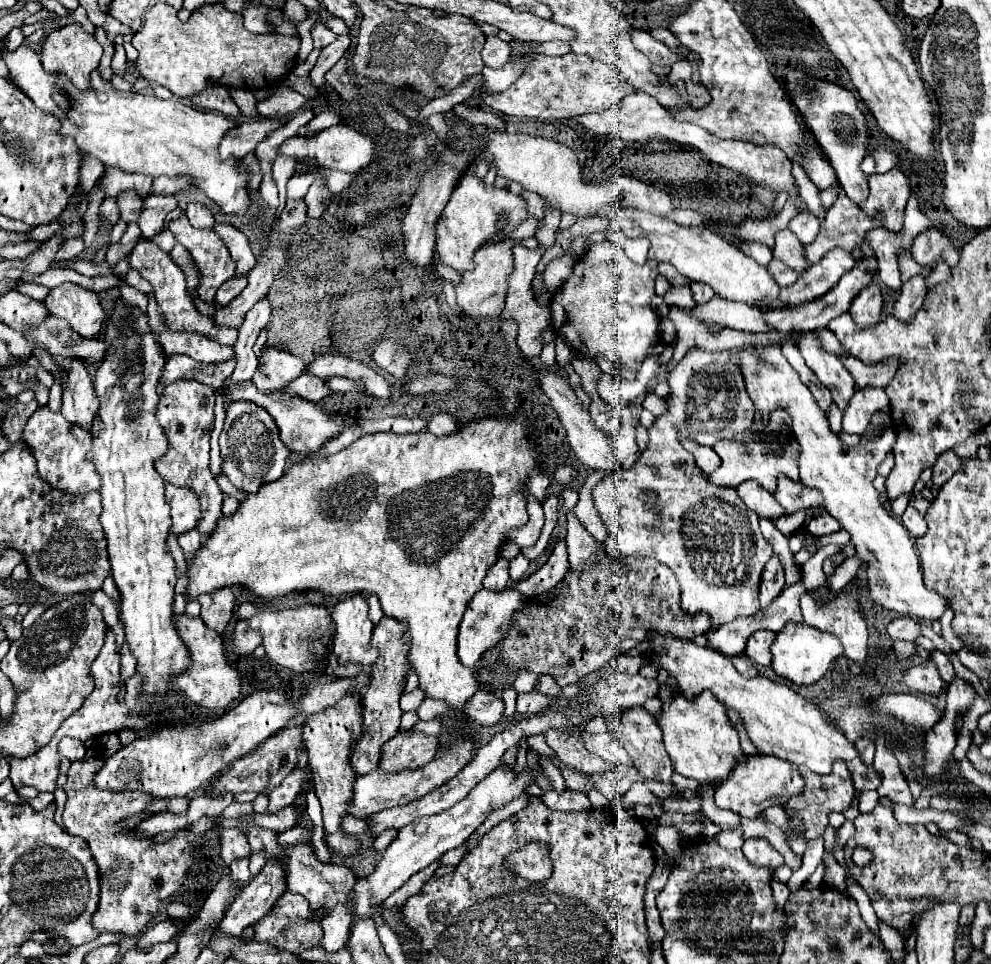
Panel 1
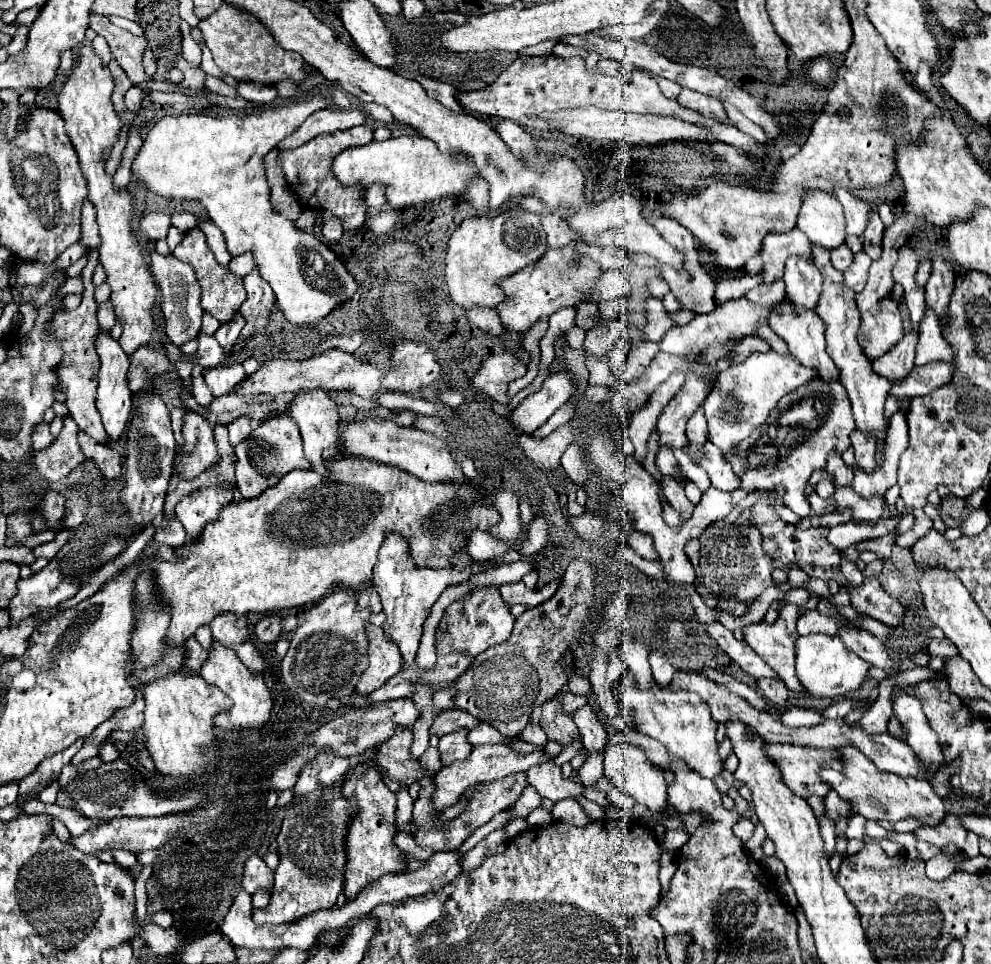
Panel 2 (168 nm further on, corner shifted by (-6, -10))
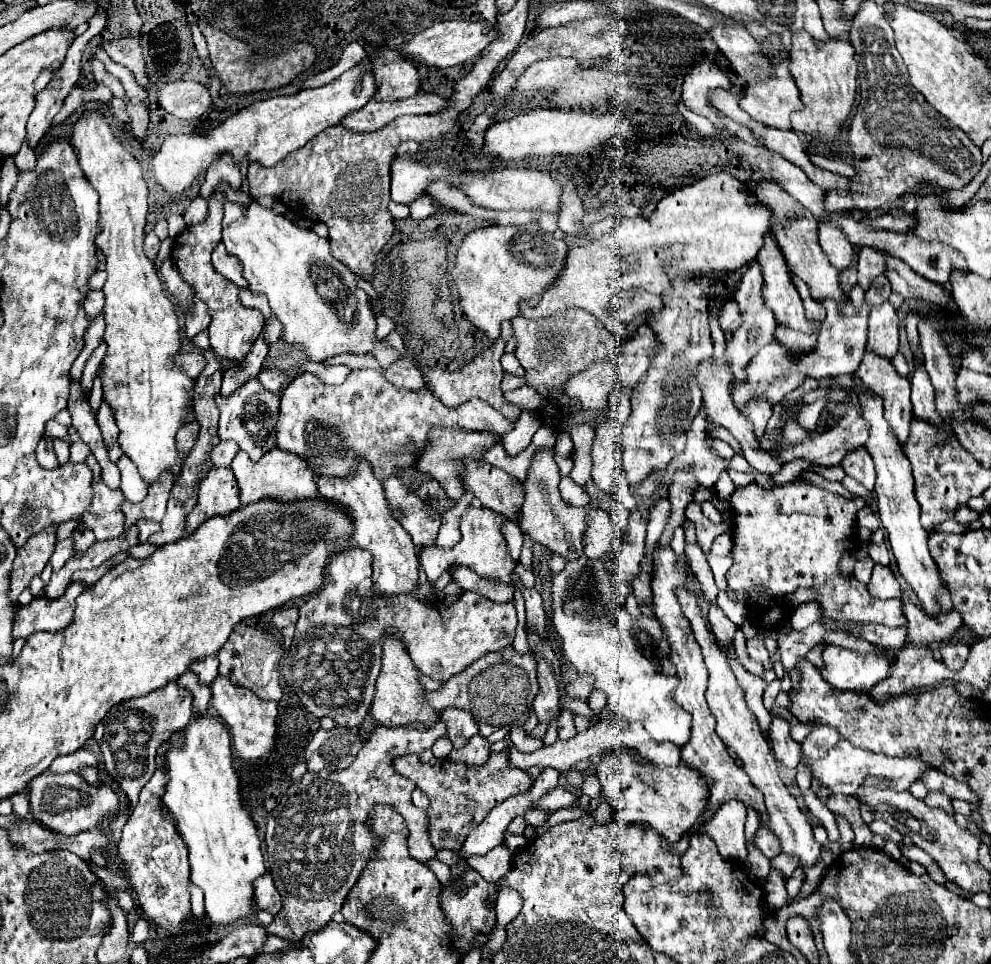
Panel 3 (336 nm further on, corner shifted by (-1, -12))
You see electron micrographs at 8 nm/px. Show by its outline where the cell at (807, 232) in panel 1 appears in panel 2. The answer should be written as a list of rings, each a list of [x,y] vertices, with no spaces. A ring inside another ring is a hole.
[[[798,228],[784,234],[768,234],[762,242],[762,260],[764,260],[764,282],[772,282],[784,274],[784,262],[788,254],[802,254],[812,258],[812,242],[804,238],[804,232]]]

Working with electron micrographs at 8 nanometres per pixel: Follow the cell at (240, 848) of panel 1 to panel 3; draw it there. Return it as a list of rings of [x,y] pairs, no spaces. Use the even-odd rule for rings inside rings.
[[[269,874],[259,876],[255,880],[255,902],[257,902],[257,906],[261,910],[265,910],[265,912],[269,912],[273,916],[283,908],[281,896],[279,896],[279,892],[277,892],[277,888],[275,888]]]

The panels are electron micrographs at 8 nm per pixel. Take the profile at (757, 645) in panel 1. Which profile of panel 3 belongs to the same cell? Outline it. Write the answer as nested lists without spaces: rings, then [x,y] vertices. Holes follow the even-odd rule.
[[[773,718],[773,724],[771,724],[771,746],[773,746],[773,752],[775,752],[775,758],[787,766],[787,768],[795,768],[801,760],[799,756],[799,750],[801,750],[801,744],[795,742],[789,734],[789,722],[781,720],[781,718]]]

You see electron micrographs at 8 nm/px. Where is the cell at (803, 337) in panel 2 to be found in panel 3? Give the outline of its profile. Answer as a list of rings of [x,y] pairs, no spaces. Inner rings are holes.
[[[767,236],[767,240],[763,240],[763,248],[759,250],[757,260],[759,260],[759,266],[763,268],[763,298],[765,298],[767,308],[773,310],[777,322],[781,322],[793,330],[799,330],[799,332],[809,332],[809,334],[819,332],[819,324],[807,320],[803,314],[801,296],[799,296],[799,292],[791,280],[787,262],[783,260],[783,252],[781,252],[779,244],[775,244],[775,236]]]

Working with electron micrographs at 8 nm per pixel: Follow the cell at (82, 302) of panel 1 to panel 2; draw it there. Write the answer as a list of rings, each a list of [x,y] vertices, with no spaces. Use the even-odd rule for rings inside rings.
[[[98,328],[96,338],[94,338],[94,348],[100,358],[100,372],[98,372],[98,396],[96,396],[96,406],[102,416],[104,428],[110,438],[120,438],[126,430],[128,418],[130,418],[130,408],[132,408],[132,390],[126,386],[126,370],[128,370],[128,356],[124,354],[122,346],[118,340],[110,336],[108,330]]]

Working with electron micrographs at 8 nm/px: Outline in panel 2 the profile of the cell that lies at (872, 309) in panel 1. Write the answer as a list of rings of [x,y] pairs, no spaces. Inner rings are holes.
[[[884,298],[884,302],[880,302],[878,314],[872,312],[862,314],[860,346],[868,354],[868,358],[872,360],[880,358],[902,336],[904,336],[904,328],[902,328],[900,310],[892,298]]]

